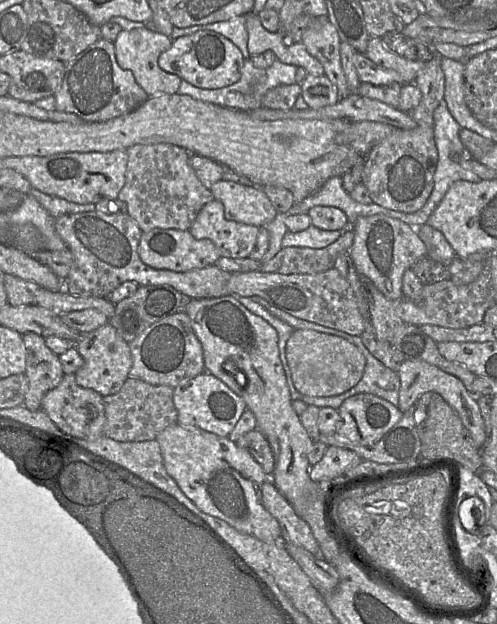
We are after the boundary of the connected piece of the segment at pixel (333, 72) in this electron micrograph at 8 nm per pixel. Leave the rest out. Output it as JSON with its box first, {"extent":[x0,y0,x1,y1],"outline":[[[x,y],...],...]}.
{"extent":[301,17,350,95],"outline":[[[315,17],[311,26],[303,34],[301,42],[308,53],[323,66],[329,80],[337,87],[338,95],[350,95],[340,56],[340,36],[328,17]]]}

